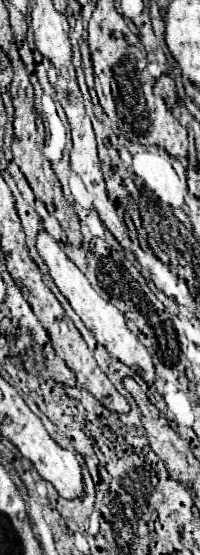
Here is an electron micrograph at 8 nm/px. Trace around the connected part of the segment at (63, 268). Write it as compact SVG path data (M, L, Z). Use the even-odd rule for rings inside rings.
M41 230L37 234L37 252L39 256L45 260L49 274L53 278L53 282L57 284L57 288L61 290L61 294L69 300L71 308L77 312L77 316L83 320L83 324L87 326L87 330L95 336L95 340L107 348L107 352L121 360L123 364L127 364L131 370L135 370L145 382L153 382L155 380L155 368L151 362L151 354L145 350L145 346L137 340L137 336L127 328L123 314L107 300L103 300L89 284L89 280L83 276L83 272L67 258L67 254L59 248L59 244L55 242L55 238L51 234L47 234L47 230Z

